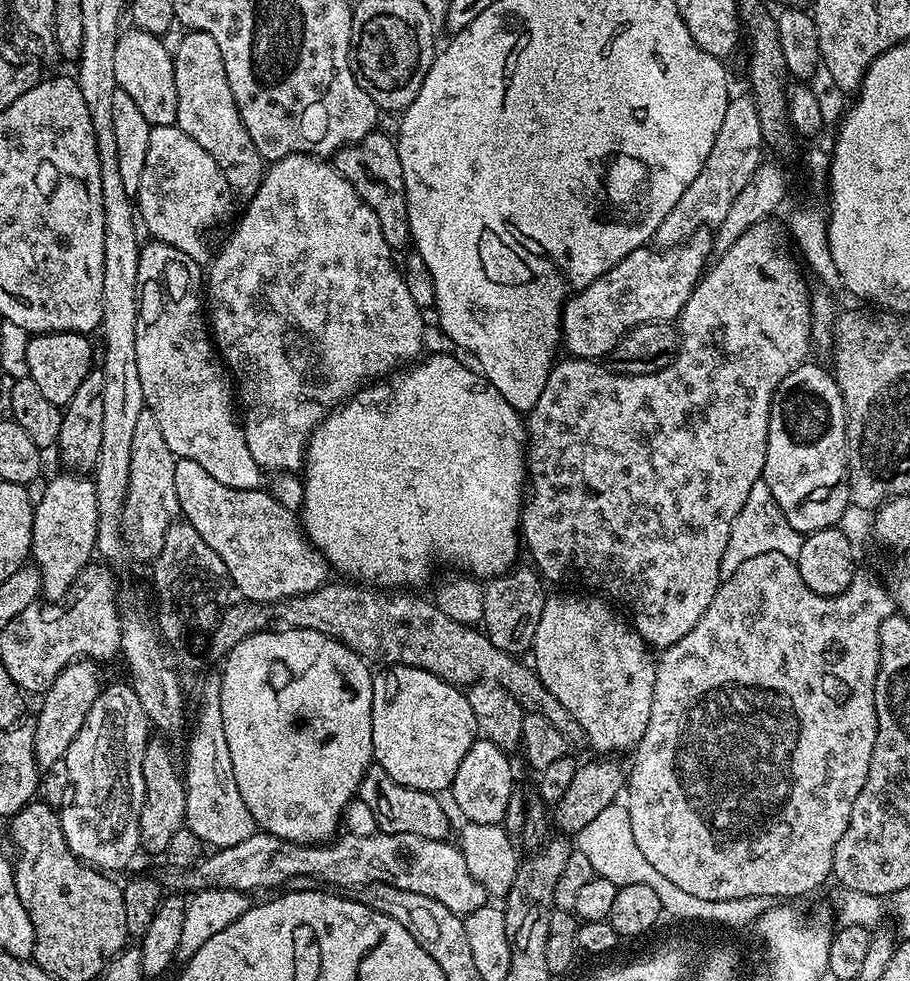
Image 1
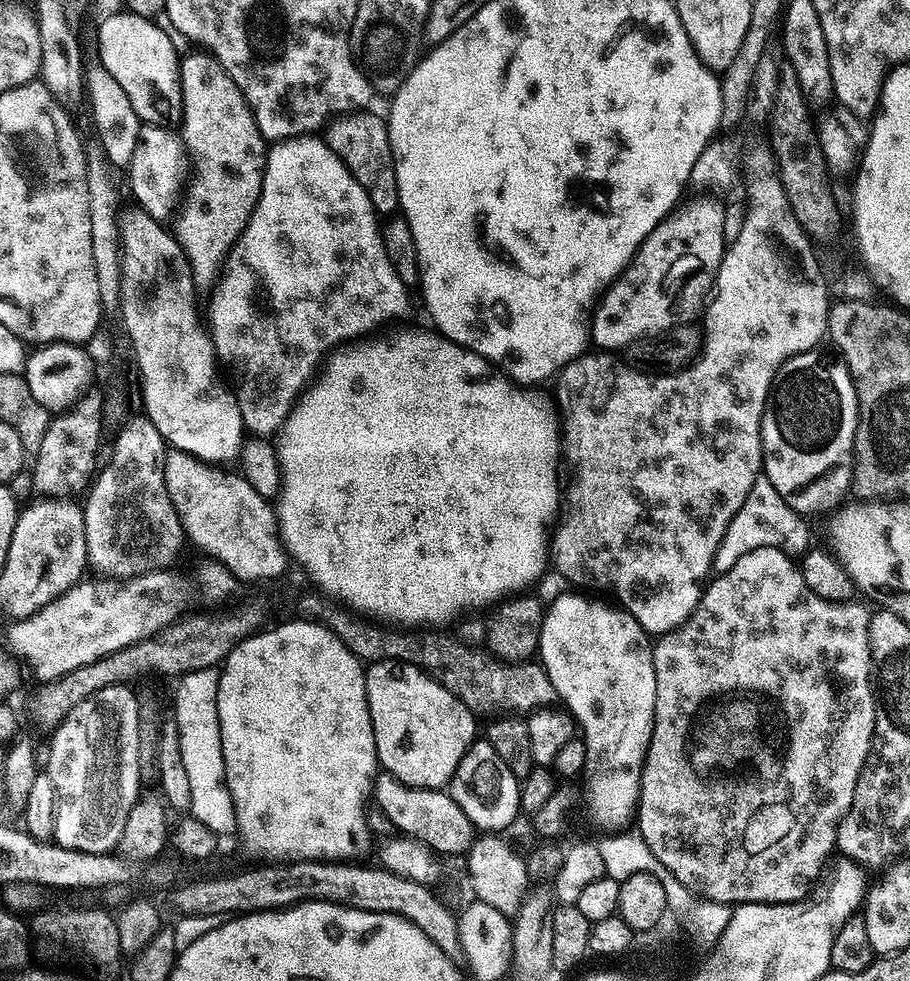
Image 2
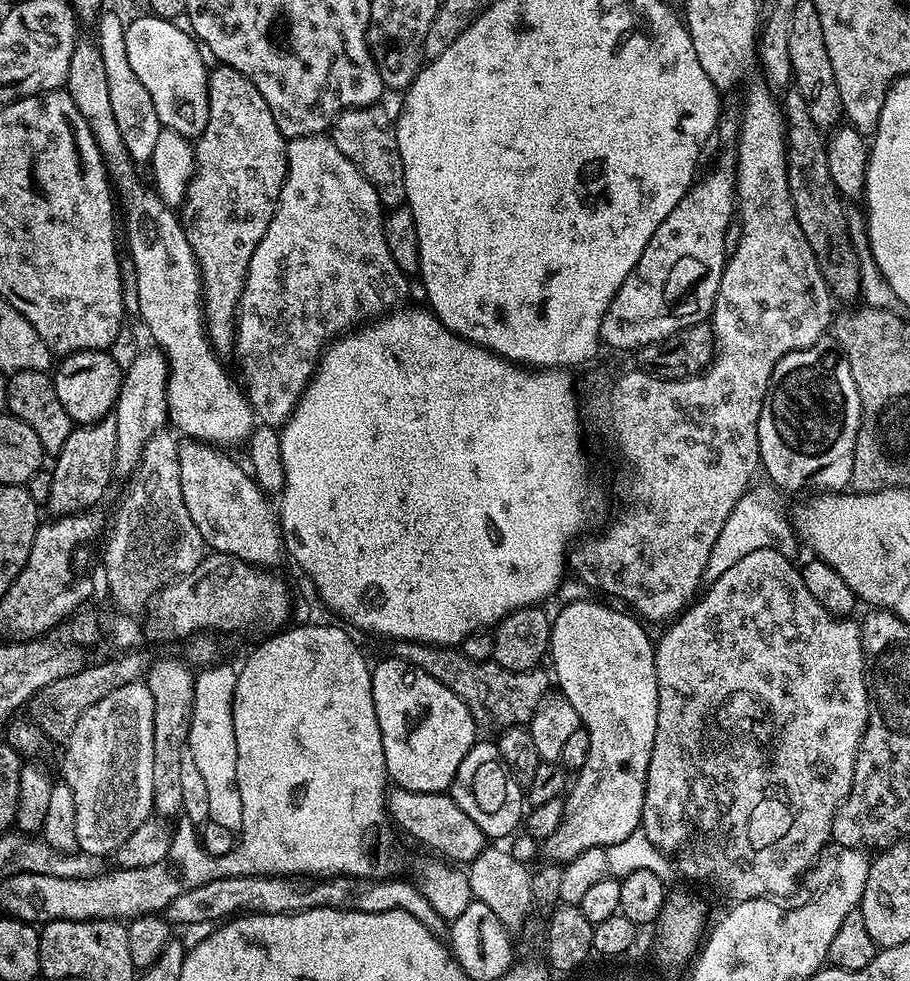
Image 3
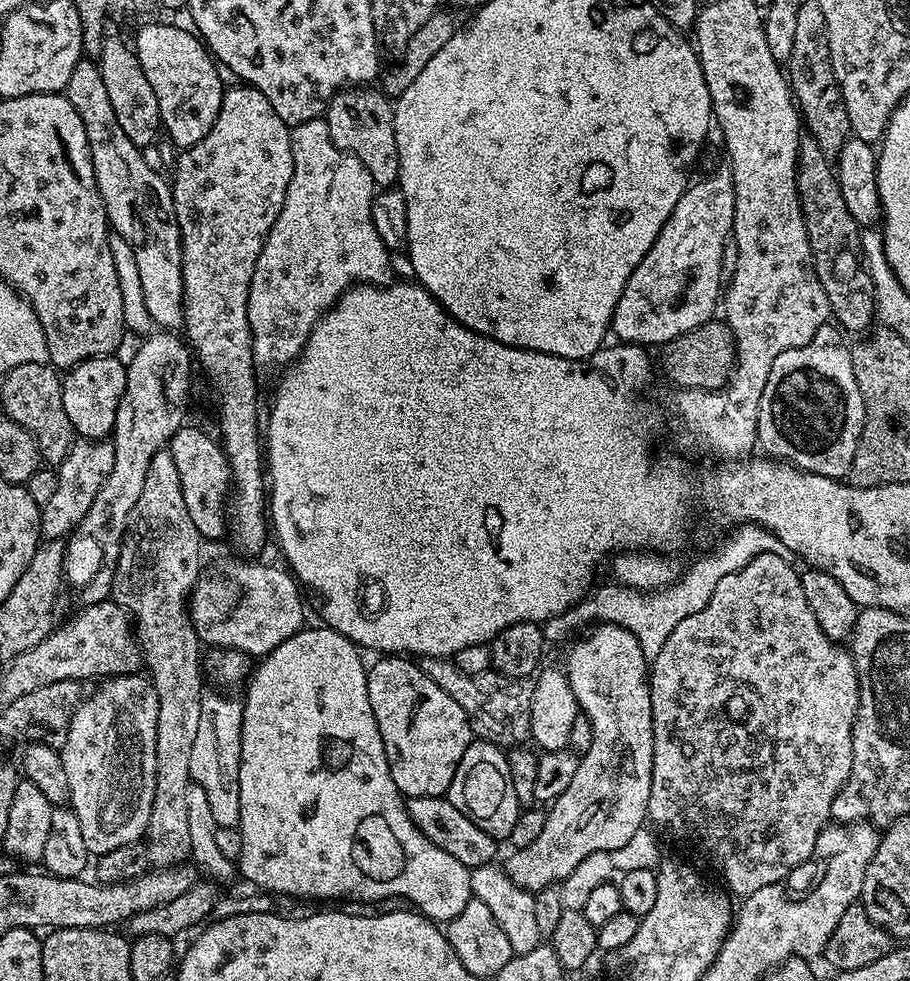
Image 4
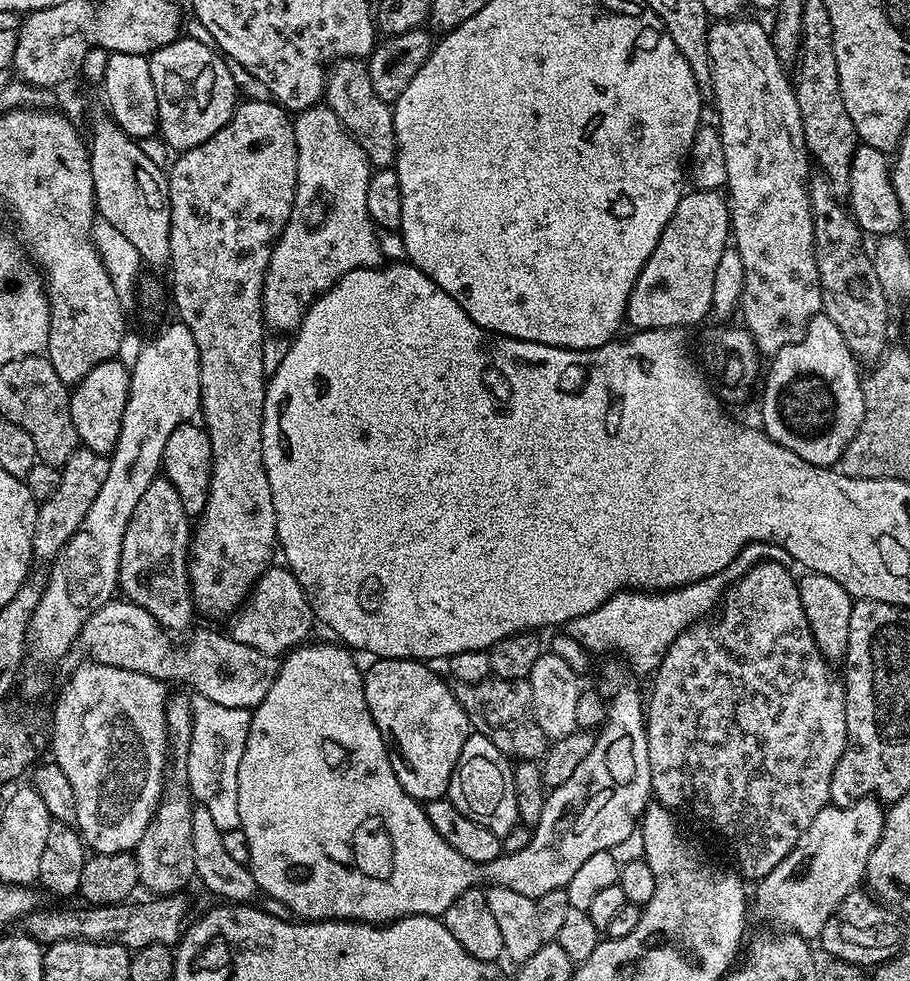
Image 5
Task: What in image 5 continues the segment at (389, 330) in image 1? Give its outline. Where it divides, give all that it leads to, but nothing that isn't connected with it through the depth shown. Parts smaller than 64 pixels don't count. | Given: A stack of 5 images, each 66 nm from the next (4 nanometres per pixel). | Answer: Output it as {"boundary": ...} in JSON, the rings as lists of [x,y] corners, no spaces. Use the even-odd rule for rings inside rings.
{"boundary":[[[321,102],[295,113],[292,129],[298,146],[296,199],[303,205],[324,196],[325,202],[328,203],[328,213],[325,214],[324,221],[313,228],[303,228],[302,225],[296,224],[297,222],[288,223],[272,247],[272,257],[264,275],[264,322],[271,331],[273,328],[276,332],[288,332],[287,334],[295,333],[311,304],[323,292],[329,292],[338,280],[350,274],[350,270],[375,268],[382,260],[378,229],[366,210],[366,186],[374,171],[368,162],[368,155],[344,129],[342,122],[338,122],[338,114],[334,114],[334,110],[330,110],[327,103]]]}

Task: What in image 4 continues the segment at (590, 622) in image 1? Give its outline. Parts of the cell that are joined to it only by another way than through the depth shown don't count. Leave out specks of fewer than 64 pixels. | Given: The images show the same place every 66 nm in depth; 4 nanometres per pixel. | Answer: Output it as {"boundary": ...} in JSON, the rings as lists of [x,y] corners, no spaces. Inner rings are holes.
{"boundary":[[[597,623],[589,636],[584,636],[568,652],[566,675],[574,698],[580,703],[581,713],[592,729],[592,744],[580,756],[580,765],[574,772],[574,780],[565,792],[550,804],[546,812],[546,826],[542,834],[525,848],[515,849],[512,857],[502,864],[504,873],[520,888],[537,893],[546,887],[559,885],[578,867],[582,858],[590,854],[613,852],[624,845],[648,820],[650,782],[652,781],[652,707],[650,706],[650,660],[644,655],[638,638],[630,630],[622,630],[617,624]]]}

